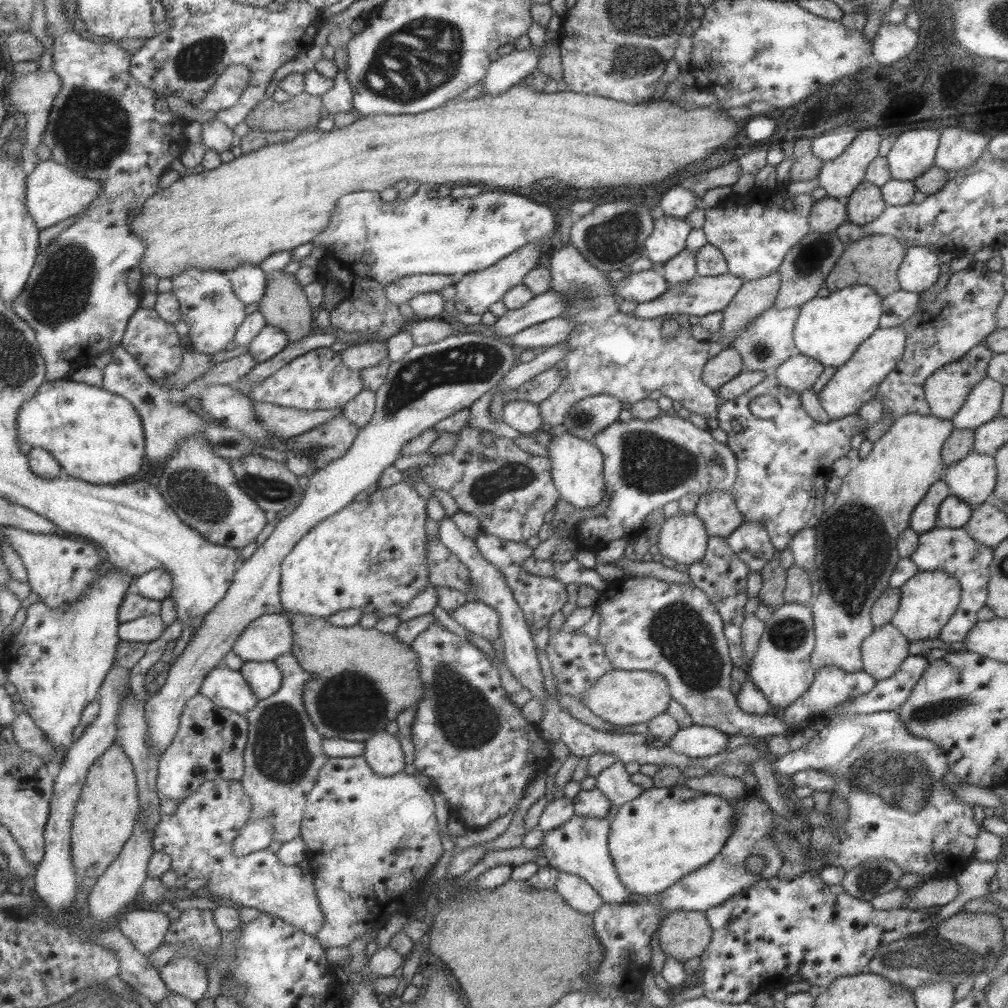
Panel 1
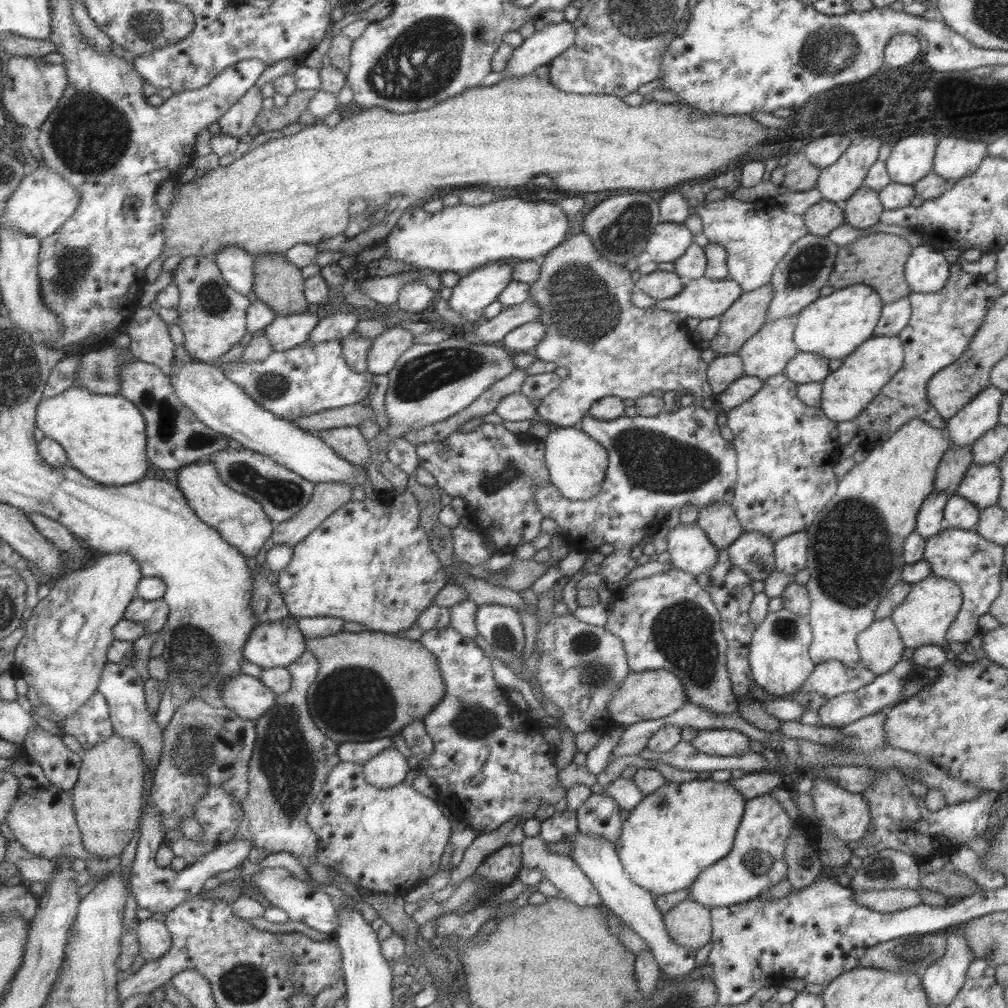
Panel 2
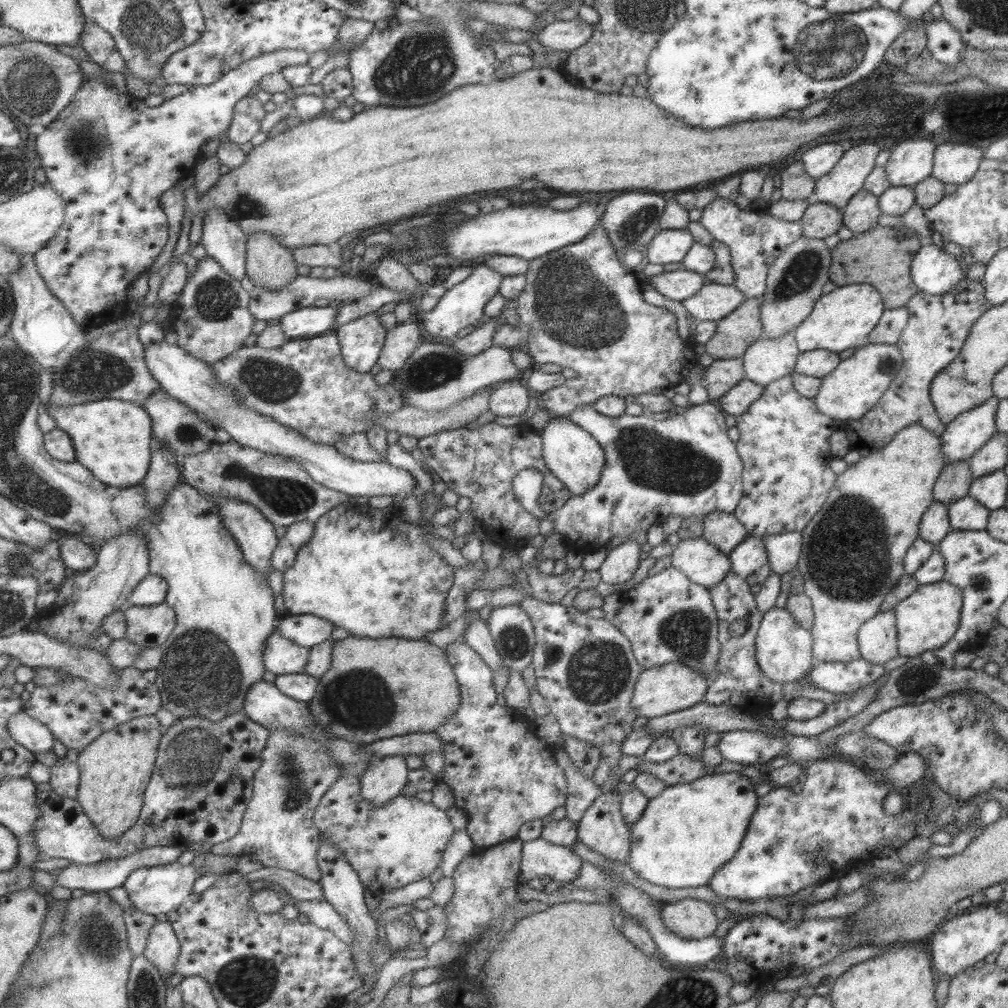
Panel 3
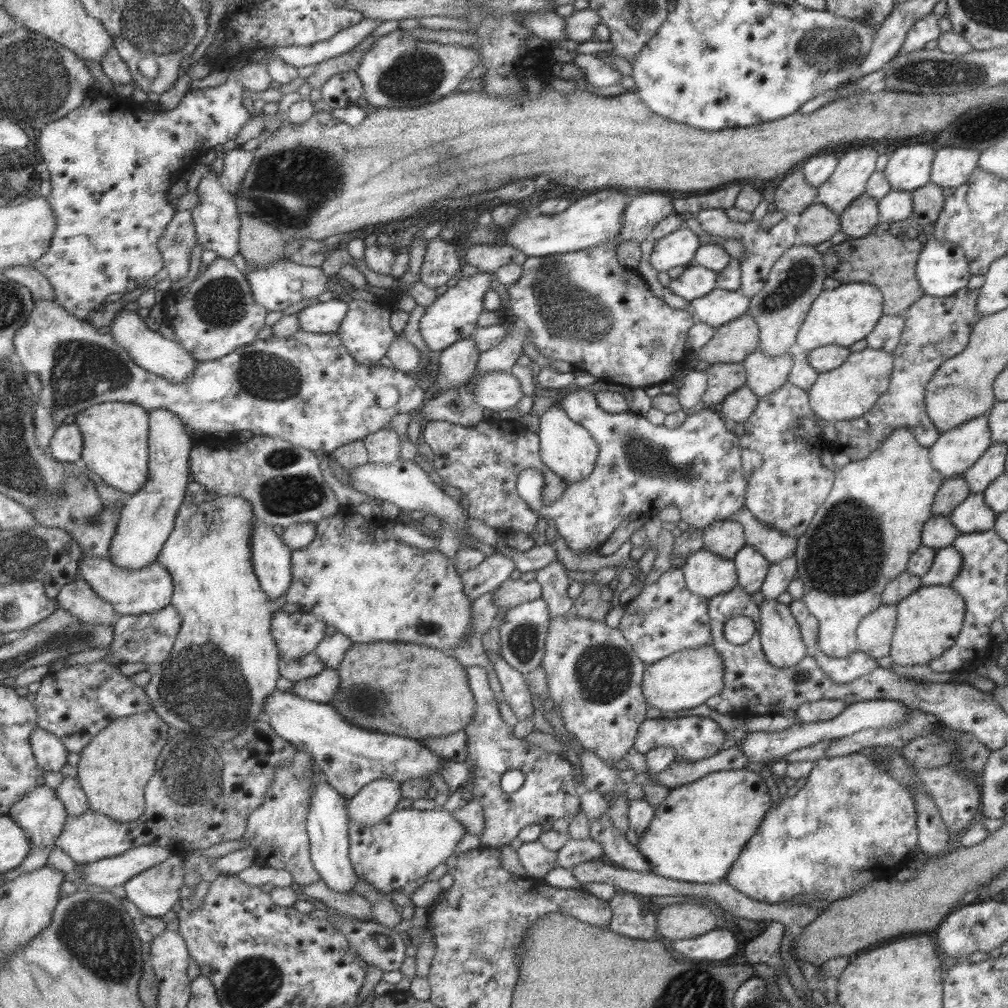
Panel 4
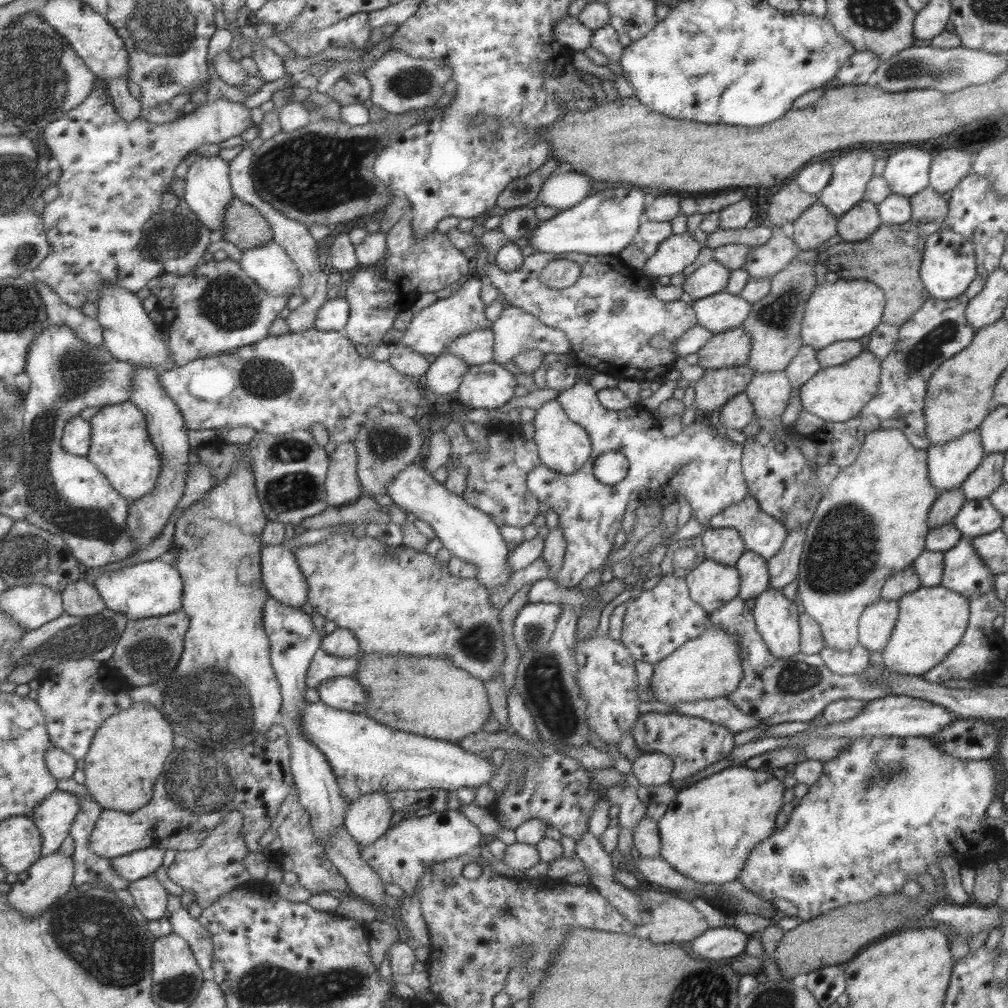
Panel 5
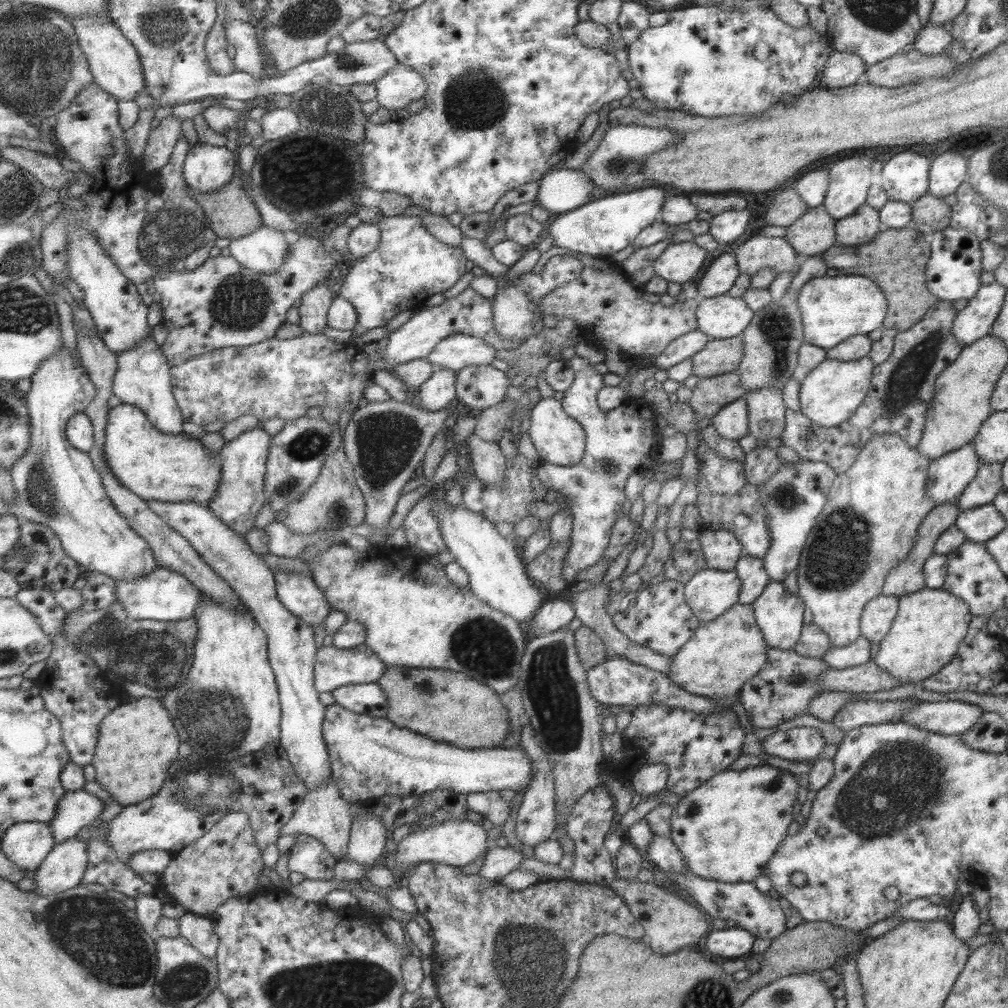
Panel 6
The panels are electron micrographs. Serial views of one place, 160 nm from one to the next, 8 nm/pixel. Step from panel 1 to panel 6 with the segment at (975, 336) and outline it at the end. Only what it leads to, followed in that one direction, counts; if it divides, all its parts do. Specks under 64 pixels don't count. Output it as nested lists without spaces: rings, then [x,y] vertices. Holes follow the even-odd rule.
[[[936,301],[934,305],[923,313],[923,316],[914,322],[908,329],[892,334],[894,339],[891,354],[881,364],[874,365],[870,380],[870,389],[863,397],[861,404],[849,415],[847,420],[837,426],[822,427],[816,425],[803,413],[786,410],[784,414],[784,427],[780,434],[780,440],[776,444],[782,444],[792,448],[800,459],[811,462],[825,462],[835,474],[845,472],[859,454],[861,447],[873,436],[895,433],[901,437],[911,448],[919,444],[924,424],[927,401],[934,393],[934,380],[936,376],[950,365],[964,347],[961,341],[954,338],[951,327],[958,310],[953,308],[953,301]]]

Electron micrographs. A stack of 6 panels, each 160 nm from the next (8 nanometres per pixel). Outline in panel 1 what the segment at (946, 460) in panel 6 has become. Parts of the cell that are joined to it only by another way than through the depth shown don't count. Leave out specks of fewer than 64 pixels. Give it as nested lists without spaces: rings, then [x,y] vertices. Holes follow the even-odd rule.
[[[987,376],[974,384],[951,419],[954,428],[974,430],[999,415],[1003,387]]]

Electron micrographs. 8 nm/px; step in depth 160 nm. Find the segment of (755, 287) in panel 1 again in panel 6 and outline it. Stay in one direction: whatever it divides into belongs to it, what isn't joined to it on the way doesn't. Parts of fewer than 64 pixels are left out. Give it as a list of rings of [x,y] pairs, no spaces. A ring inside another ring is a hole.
[[[741,336],[710,339],[691,357],[691,374],[699,379],[735,371],[742,359],[742,348]]]

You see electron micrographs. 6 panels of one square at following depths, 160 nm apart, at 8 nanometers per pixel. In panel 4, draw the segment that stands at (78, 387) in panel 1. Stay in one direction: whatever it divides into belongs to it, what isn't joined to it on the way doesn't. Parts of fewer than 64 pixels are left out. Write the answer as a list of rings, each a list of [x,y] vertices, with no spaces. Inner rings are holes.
[[[106,402],[90,406],[77,413],[74,422],[79,425],[84,436],[82,462],[93,472],[101,475],[109,486],[125,492],[126,495],[137,494],[145,487],[150,478],[150,411],[144,406],[132,402]]]

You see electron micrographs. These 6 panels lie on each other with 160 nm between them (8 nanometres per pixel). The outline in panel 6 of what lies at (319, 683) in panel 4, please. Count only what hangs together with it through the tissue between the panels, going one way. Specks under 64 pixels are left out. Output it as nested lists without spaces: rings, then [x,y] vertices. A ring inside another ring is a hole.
[[[375,683],[348,684],[330,690],[334,703],[357,714],[384,717],[387,705],[385,695]]]

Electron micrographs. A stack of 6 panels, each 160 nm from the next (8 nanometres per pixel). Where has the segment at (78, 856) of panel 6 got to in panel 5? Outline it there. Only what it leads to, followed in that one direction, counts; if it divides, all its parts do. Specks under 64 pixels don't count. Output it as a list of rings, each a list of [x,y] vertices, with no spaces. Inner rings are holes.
[[[62,853],[42,856],[35,865],[18,875],[16,881],[11,884],[8,895],[9,904],[15,910],[20,910],[24,916],[35,918],[47,912],[54,904],[63,898],[75,886],[76,861],[71,856]]]

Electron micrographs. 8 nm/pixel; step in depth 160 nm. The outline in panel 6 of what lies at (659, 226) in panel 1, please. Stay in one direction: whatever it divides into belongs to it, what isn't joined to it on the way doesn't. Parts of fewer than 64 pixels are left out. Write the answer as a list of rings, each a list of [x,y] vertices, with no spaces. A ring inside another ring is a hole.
[[[693,241],[671,243],[653,261],[652,269],[655,275],[667,282],[684,283],[693,280],[706,253]]]

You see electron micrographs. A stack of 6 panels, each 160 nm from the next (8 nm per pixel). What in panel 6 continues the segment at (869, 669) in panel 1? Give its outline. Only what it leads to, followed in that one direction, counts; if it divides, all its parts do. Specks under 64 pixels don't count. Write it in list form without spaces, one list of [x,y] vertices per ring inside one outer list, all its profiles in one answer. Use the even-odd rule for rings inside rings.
[[[881,594],[870,598],[860,615],[860,635],[869,642],[880,643],[897,612],[898,597]]]

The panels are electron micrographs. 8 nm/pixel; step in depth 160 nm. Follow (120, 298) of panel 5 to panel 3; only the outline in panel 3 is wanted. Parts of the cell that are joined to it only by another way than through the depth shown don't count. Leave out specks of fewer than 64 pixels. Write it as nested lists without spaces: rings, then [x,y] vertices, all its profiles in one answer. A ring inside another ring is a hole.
[[[164,341],[146,346],[146,361],[149,370],[152,370],[153,376],[160,383],[160,388],[171,398],[194,410],[198,416],[206,418],[214,429],[225,430],[230,440],[241,446],[248,446],[265,454],[280,454],[296,462],[301,470],[324,488],[352,499],[383,495],[394,498],[399,494],[411,494],[417,486],[409,471],[393,467],[385,459],[381,462],[361,462],[344,457],[333,445],[311,442],[302,437],[301,433],[275,422],[271,417],[242,407],[233,390],[226,389],[217,380],[212,365],[195,358],[177,345]]]

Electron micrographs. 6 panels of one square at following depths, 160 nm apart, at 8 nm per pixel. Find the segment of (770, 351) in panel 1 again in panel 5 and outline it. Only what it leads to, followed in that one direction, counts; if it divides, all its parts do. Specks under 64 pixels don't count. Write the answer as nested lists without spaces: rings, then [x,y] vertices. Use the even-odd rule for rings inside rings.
[[[784,371],[752,374],[744,388],[752,404],[754,416],[759,419],[779,419],[790,396],[789,379]]]

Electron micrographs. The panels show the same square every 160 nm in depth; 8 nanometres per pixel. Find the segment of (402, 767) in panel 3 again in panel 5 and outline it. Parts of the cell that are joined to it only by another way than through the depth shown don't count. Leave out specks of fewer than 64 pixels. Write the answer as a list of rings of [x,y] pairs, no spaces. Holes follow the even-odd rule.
[[[388,793],[364,794],[347,805],[343,826],[359,846],[370,845],[391,826],[394,810],[389,804]]]

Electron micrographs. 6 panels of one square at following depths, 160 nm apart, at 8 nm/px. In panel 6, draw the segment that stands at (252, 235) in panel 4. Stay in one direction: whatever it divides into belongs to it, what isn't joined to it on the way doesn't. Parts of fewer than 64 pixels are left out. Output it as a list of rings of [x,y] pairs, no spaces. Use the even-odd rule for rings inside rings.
[[[228,181],[220,189],[195,192],[186,186],[186,191],[203,209],[209,219],[210,229],[217,238],[230,241],[251,234],[262,226],[255,203],[243,187]]]

